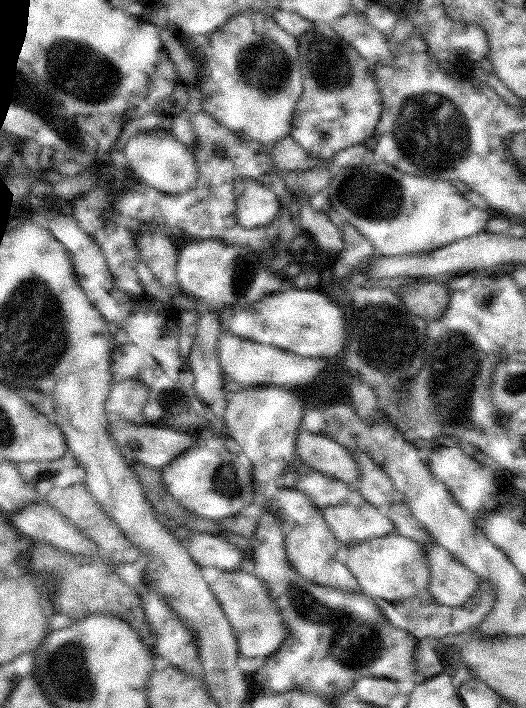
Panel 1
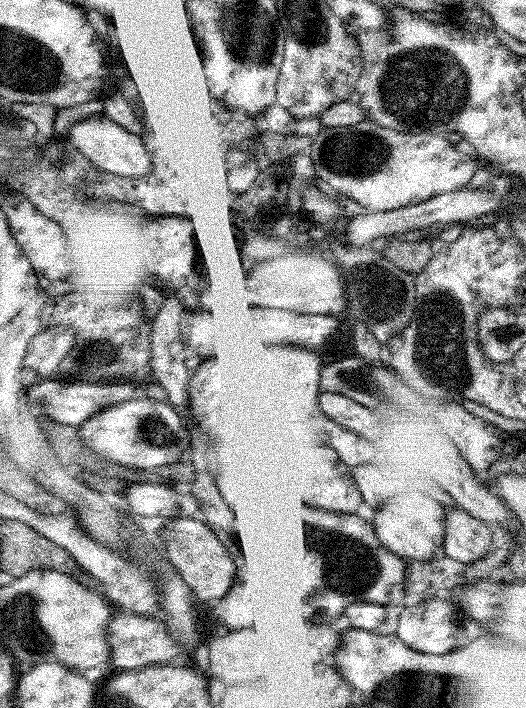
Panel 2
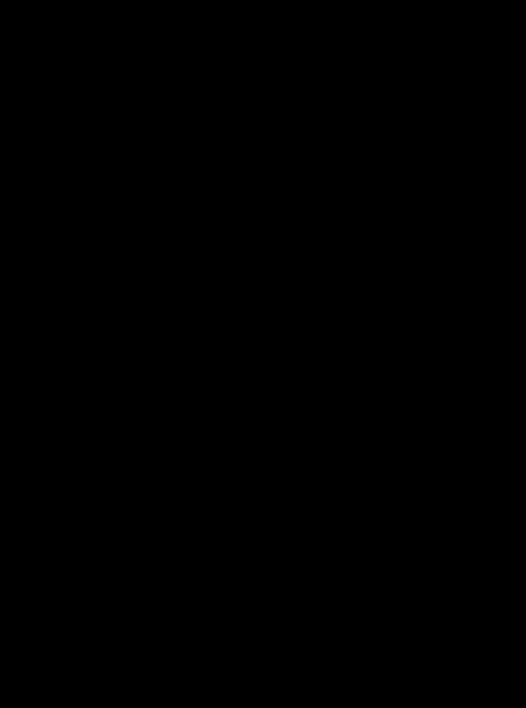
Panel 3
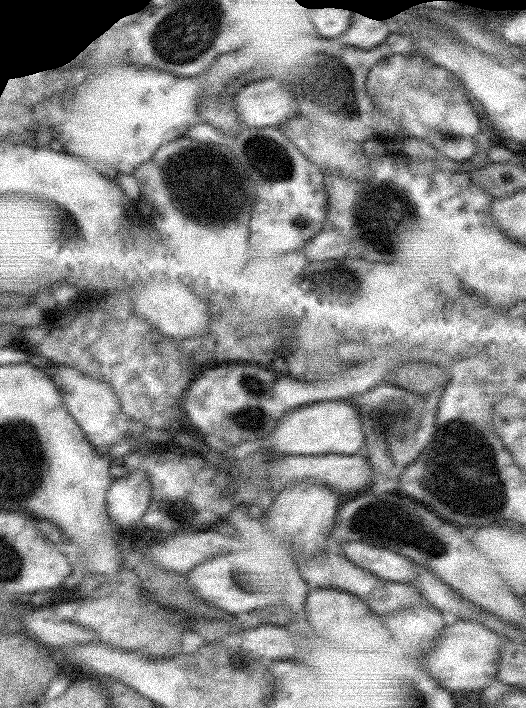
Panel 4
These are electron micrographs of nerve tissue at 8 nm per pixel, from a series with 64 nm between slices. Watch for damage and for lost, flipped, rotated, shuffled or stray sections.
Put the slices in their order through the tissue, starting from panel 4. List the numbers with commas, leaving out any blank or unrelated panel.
4, 2, 1

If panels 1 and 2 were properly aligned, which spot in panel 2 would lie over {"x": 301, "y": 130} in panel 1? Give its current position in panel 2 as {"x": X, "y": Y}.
{"x": 284, "y": 93}

